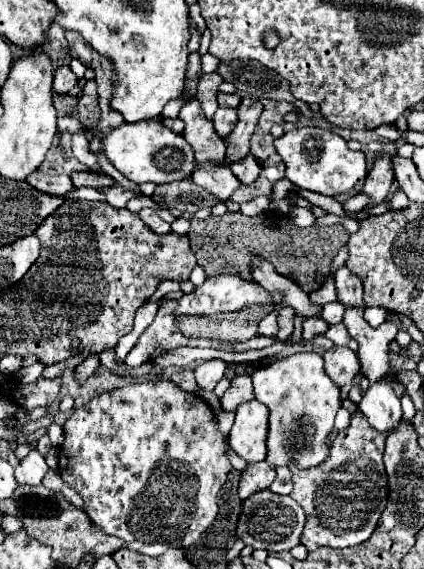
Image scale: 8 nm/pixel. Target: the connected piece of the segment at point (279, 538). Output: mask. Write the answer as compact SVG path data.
M270 489L254 493L248 501L242 501L242 513L238 519L236 535L244 541L244 545L252 549L266 549L270 553L290 551L300 543L300 533L304 529L304 511L292 499L284 495L276 495Z

